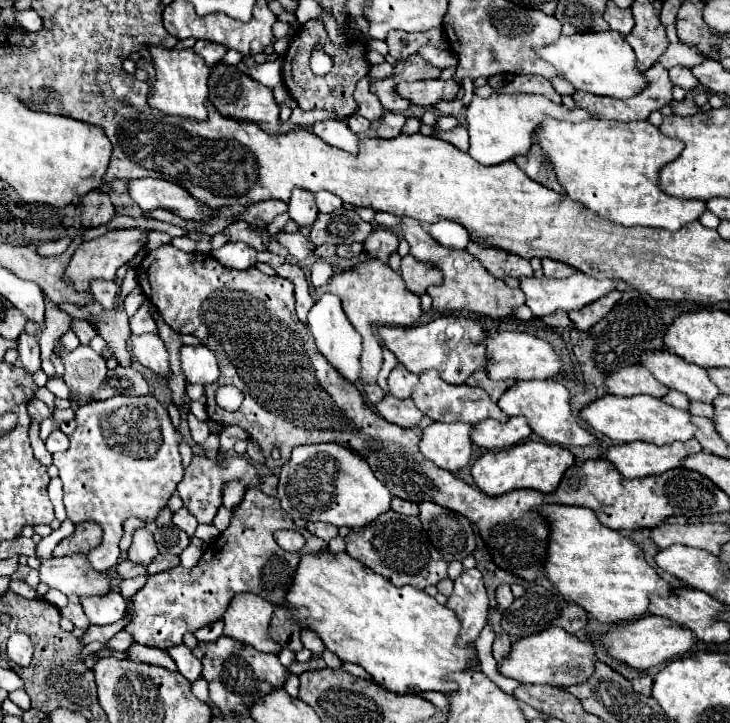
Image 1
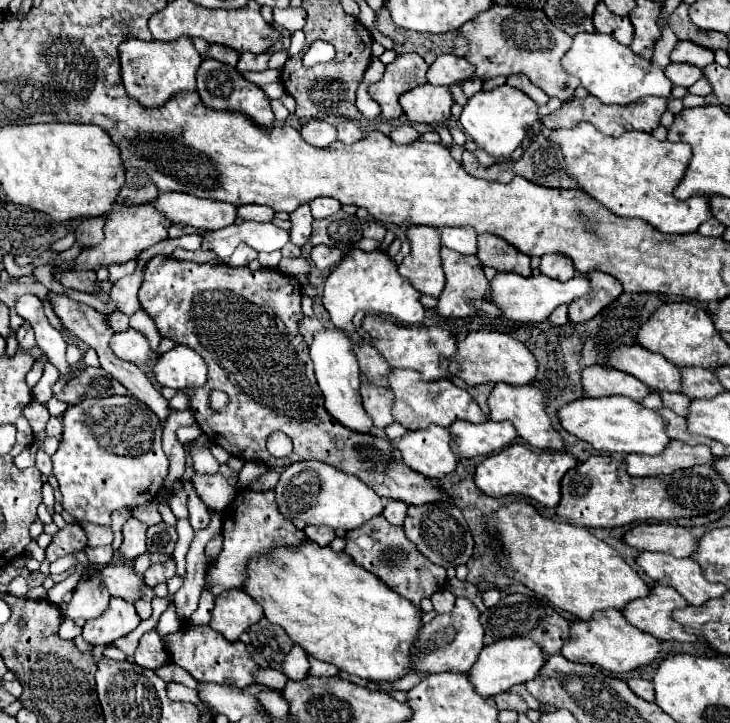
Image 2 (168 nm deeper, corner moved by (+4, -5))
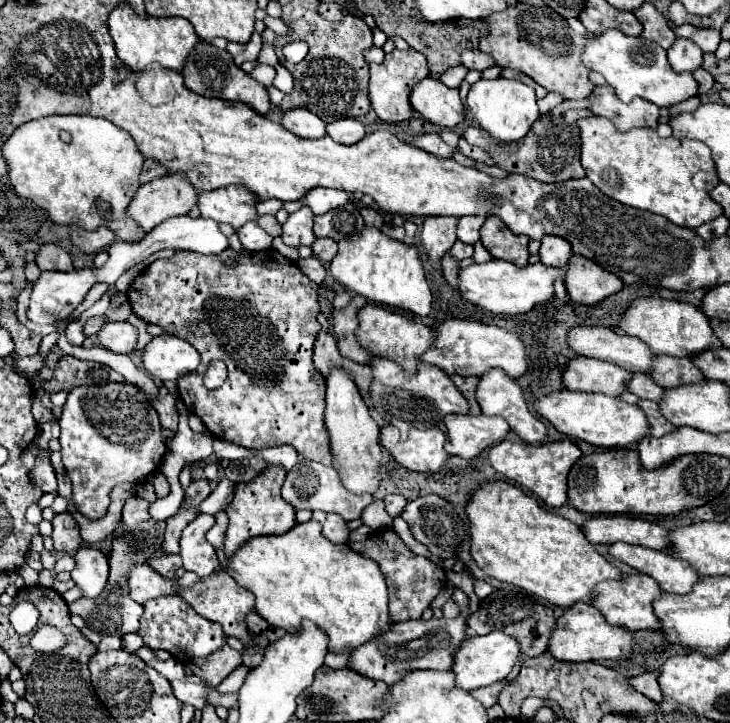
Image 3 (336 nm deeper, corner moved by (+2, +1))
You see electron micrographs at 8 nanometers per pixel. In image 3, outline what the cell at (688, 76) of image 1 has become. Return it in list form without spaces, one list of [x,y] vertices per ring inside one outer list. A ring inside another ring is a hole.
[[[676,39],[668,49],[668,61],[676,73],[692,73],[702,65],[702,51],[690,39]]]

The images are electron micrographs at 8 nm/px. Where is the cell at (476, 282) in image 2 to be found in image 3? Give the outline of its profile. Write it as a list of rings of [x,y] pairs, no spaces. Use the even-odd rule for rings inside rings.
[[[456,241],[454,247],[450,249],[450,255],[456,257],[456,259],[472,257],[472,253],[474,253],[474,247],[472,247],[472,245],[466,245],[466,243],[462,243],[462,241]]]

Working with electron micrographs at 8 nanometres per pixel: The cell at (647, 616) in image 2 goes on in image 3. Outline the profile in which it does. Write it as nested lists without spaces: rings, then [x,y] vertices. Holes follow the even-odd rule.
[[[636,573],[636,575],[626,575],[618,581],[602,581],[602,585],[594,587],[594,599],[590,605],[598,607],[598,611],[602,611],[604,619],[610,625],[624,625],[628,631],[638,631],[638,629],[658,629],[658,619],[654,615],[652,609],[652,601],[660,597],[660,589],[654,583],[652,577],[644,575],[644,573]]]

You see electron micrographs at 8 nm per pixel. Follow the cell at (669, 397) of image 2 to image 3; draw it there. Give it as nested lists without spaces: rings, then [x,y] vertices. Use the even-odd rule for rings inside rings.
[[[634,373],[632,375],[628,391],[638,395],[640,399],[652,399],[652,401],[660,401],[662,393],[664,393],[664,389],[662,387],[654,387],[654,383],[644,373]]]

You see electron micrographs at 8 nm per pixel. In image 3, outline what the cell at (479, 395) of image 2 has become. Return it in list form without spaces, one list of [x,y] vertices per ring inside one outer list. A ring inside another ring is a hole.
[[[452,375],[450,381],[458,387],[458,391],[466,397],[468,405],[470,405],[470,413],[480,413],[476,397],[474,397],[474,389],[478,385],[478,377],[462,377],[462,375]]]

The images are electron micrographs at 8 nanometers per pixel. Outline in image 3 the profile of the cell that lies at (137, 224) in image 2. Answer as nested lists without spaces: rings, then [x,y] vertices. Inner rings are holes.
[[[168,173],[164,177],[152,179],[150,183],[144,183],[138,193],[134,195],[128,213],[132,215],[132,219],[146,231],[150,233],[156,225],[160,225],[162,221],[166,221],[168,217],[174,215],[186,215],[198,201],[198,189],[190,183],[190,179],[186,177],[186,173]]]

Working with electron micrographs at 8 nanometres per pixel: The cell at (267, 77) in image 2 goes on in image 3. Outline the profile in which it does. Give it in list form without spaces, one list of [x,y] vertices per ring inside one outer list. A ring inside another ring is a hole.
[[[264,43],[262,45],[262,51],[258,53],[258,59],[256,59],[256,61],[274,67],[274,65],[278,63],[278,57],[276,57],[276,53],[274,53],[274,47],[272,47],[270,43]]]

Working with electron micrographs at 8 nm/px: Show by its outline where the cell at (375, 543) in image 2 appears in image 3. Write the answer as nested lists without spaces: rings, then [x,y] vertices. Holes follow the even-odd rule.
[[[376,531],[368,537],[368,541],[354,543],[352,549],[356,553],[362,553],[364,557],[374,559],[380,565],[380,571],[384,573],[386,585],[388,585],[388,605],[390,605],[390,621],[408,621],[408,619],[420,619],[424,609],[432,603],[432,599],[444,589],[446,585],[446,575],[444,571],[428,561],[422,555],[414,555],[402,539],[392,531]]]

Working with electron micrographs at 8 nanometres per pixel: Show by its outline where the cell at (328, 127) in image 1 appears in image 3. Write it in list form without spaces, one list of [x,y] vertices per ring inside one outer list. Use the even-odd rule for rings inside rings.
[[[302,107],[288,109],[280,117],[280,125],[284,129],[288,129],[290,133],[294,133],[298,137],[306,137],[306,139],[320,139],[322,135],[326,135],[326,129],[324,129],[326,123]]]

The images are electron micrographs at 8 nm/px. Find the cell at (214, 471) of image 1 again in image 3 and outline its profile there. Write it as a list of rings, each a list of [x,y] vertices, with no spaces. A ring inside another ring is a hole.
[[[200,515],[184,529],[180,539],[180,557],[184,569],[194,571],[200,579],[216,573],[220,567],[216,549],[206,539],[206,531],[212,525],[214,525],[214,517]]]

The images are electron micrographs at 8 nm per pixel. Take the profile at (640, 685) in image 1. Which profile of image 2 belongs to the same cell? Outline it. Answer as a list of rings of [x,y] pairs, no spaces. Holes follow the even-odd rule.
[[[628,679],[628,687],[642,699],[646,701],[654,701],[654,687],[652,681],[646,679]]]

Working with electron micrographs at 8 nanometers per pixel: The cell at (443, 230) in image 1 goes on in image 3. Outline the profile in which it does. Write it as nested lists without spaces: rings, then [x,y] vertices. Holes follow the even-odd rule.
[[[470,215],[470,217],[462,217],[460,223],[458,223],[458,239],[464,241],[464,243],[474,245],[474,243],[480,239],[478,231],[480,231],[480,227],[482,227],[482,223],[484,223],[486,219],[488,219],[488,215]]]

